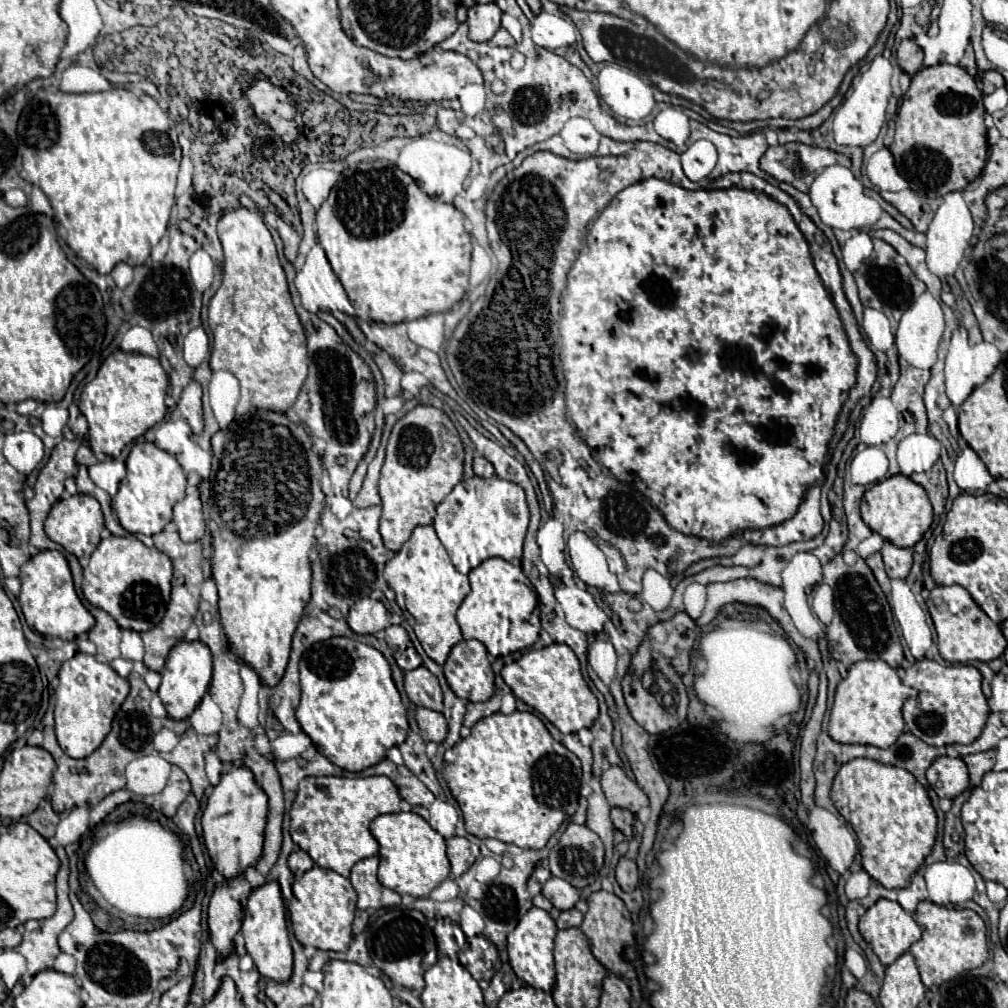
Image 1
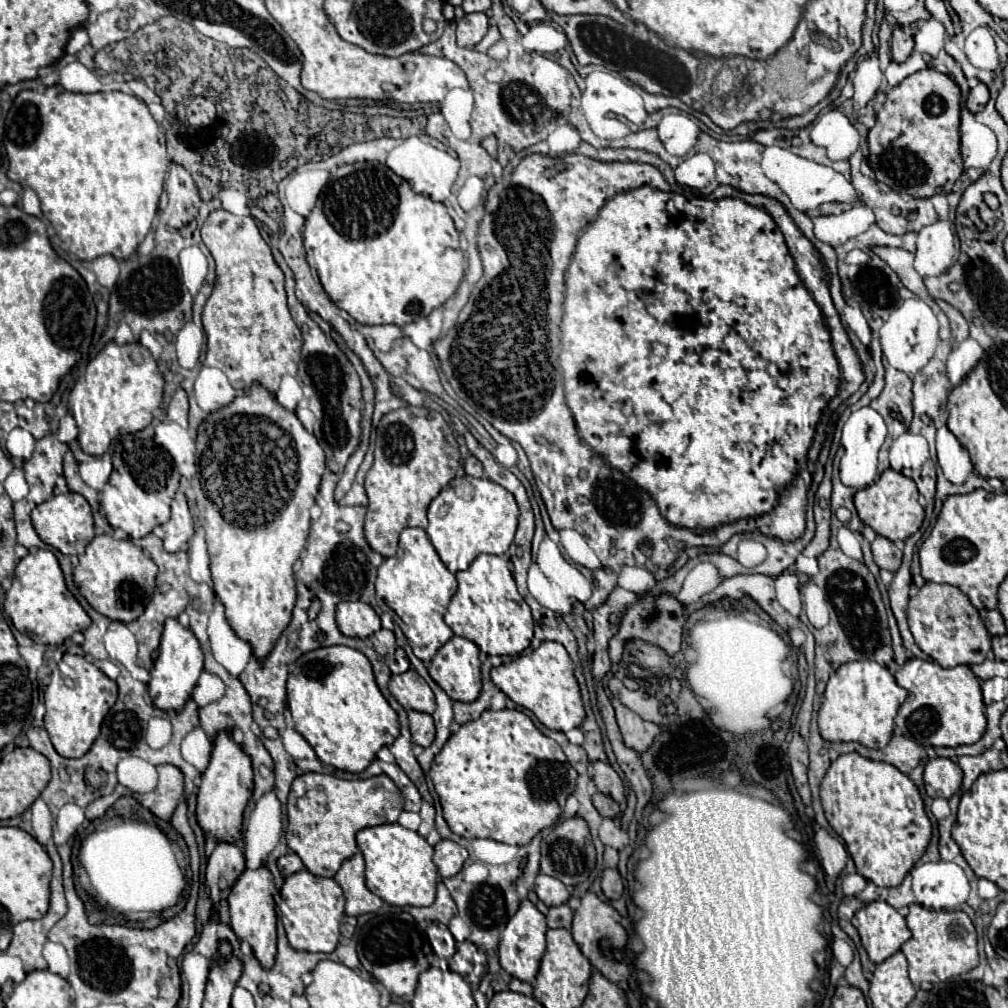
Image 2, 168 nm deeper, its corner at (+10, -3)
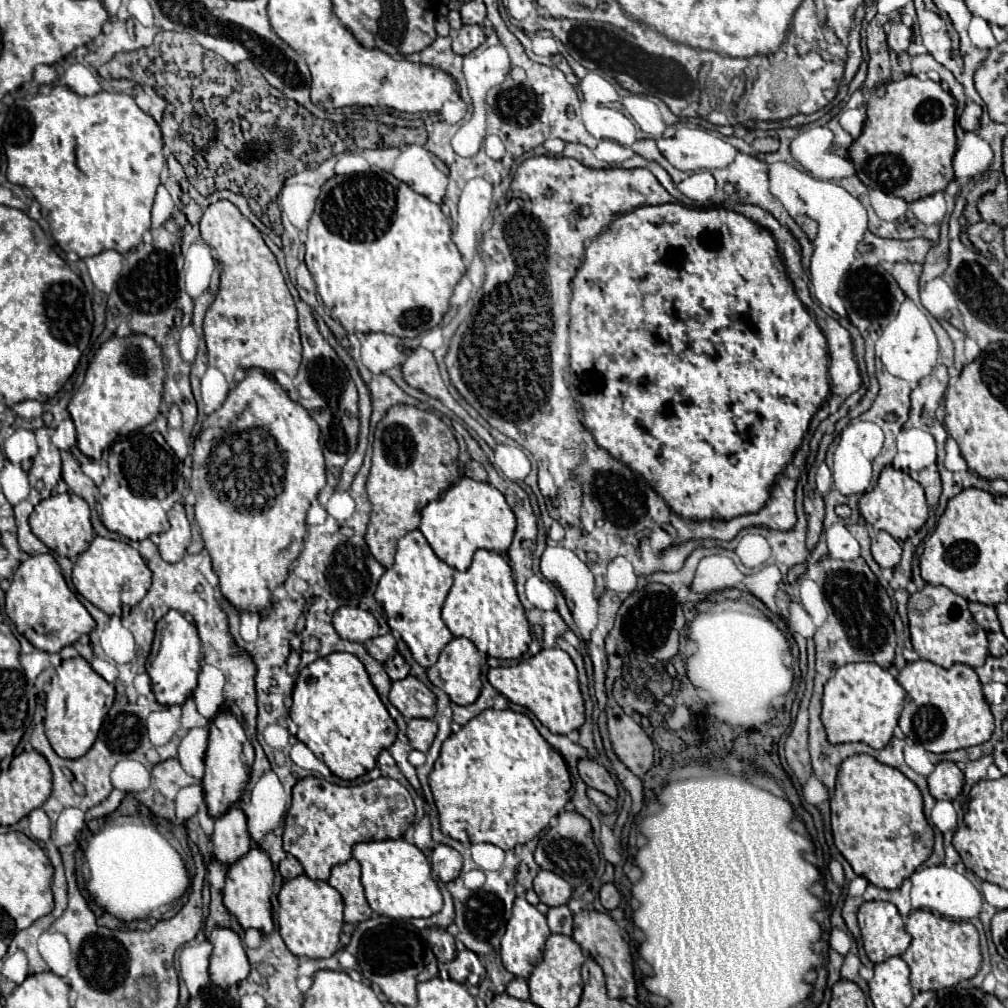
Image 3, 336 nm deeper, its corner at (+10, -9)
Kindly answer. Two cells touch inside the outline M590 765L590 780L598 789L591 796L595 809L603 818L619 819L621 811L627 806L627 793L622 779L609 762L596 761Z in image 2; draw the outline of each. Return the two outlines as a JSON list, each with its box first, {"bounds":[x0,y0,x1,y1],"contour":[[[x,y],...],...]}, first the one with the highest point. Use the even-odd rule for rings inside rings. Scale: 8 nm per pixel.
[{"bounds":[590,761,627,810],"contour":[[[596,761],[590,765],[590,780],[595,783],[596,789],[598,789],[597,793],[608,795],[614,799],[615,803],[618,803],[621,810],[624,810],[627,806],[627,793],[622,779],[614,771],[612,765],[609,762],[603,763],[602,761]]]},{"bounds":[591,793,622,819],"contour":[[[594,793],[594,796],[591,796],[591,798],[595,809],[598,810],[601,817],[606,819],[619,819],[622,810],[618,803],[614,802],[614,799],[602,793]]]}]

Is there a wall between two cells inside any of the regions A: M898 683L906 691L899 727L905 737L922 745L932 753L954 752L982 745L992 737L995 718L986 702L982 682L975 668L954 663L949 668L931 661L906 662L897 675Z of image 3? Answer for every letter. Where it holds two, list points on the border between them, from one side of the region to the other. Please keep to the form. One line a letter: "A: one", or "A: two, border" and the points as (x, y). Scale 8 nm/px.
A: one

